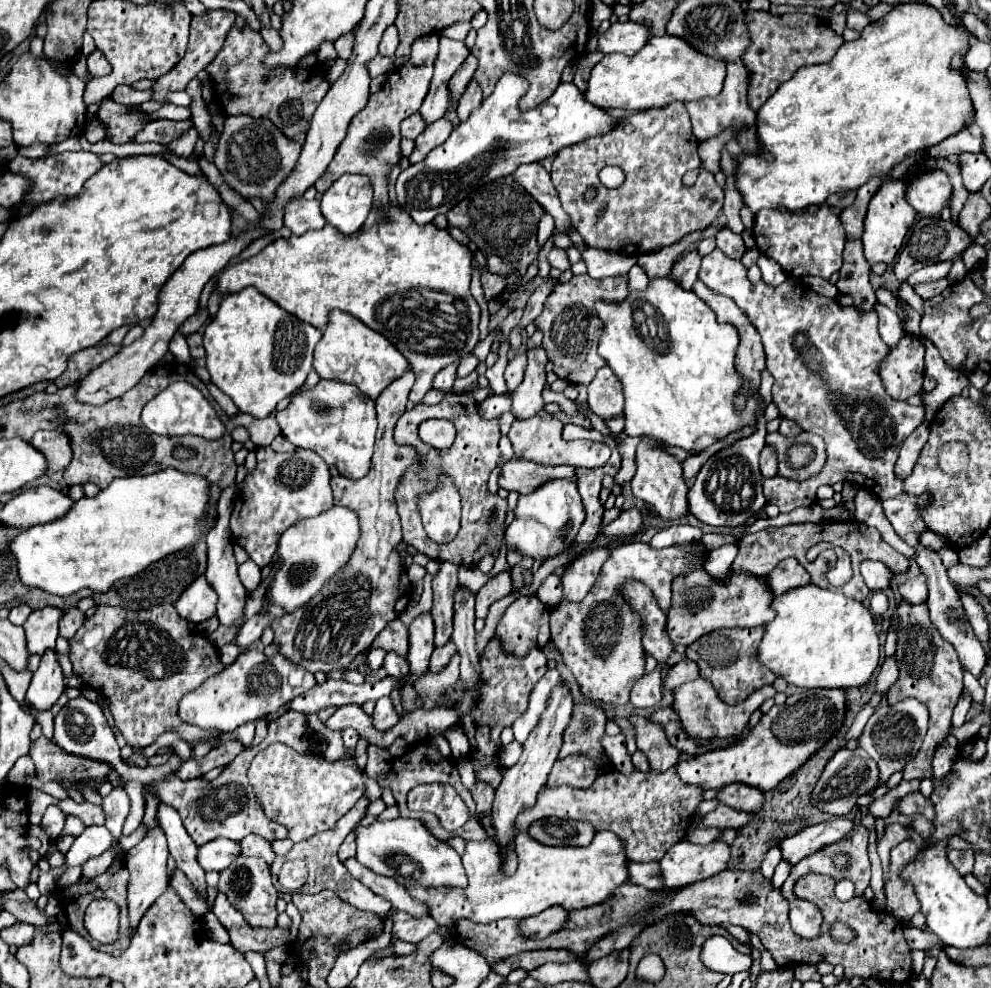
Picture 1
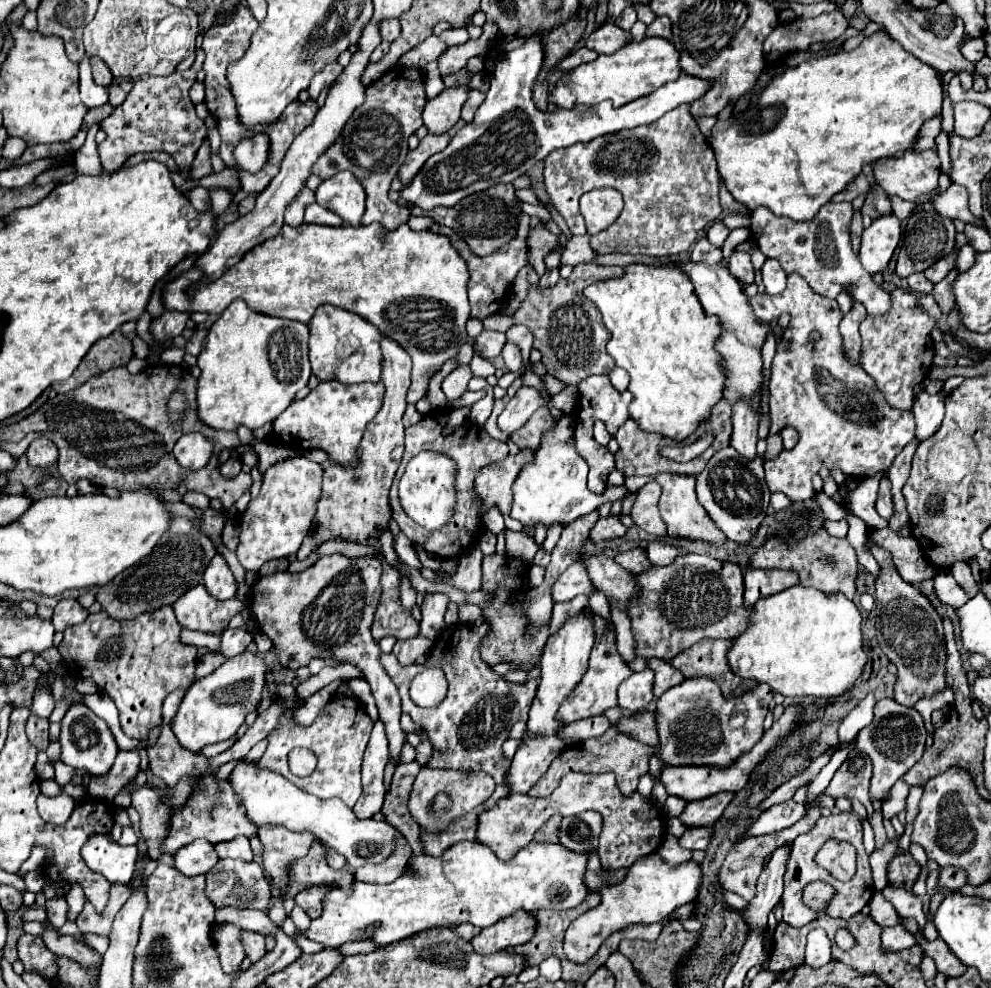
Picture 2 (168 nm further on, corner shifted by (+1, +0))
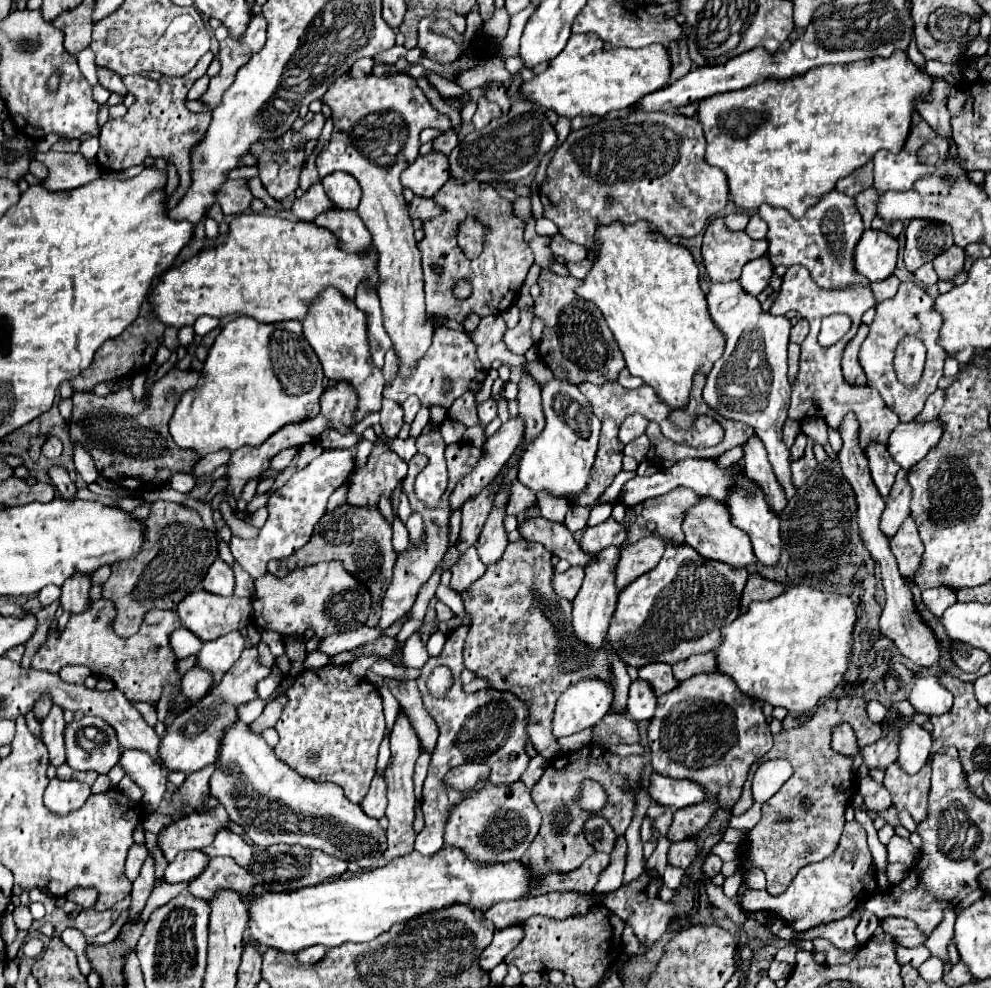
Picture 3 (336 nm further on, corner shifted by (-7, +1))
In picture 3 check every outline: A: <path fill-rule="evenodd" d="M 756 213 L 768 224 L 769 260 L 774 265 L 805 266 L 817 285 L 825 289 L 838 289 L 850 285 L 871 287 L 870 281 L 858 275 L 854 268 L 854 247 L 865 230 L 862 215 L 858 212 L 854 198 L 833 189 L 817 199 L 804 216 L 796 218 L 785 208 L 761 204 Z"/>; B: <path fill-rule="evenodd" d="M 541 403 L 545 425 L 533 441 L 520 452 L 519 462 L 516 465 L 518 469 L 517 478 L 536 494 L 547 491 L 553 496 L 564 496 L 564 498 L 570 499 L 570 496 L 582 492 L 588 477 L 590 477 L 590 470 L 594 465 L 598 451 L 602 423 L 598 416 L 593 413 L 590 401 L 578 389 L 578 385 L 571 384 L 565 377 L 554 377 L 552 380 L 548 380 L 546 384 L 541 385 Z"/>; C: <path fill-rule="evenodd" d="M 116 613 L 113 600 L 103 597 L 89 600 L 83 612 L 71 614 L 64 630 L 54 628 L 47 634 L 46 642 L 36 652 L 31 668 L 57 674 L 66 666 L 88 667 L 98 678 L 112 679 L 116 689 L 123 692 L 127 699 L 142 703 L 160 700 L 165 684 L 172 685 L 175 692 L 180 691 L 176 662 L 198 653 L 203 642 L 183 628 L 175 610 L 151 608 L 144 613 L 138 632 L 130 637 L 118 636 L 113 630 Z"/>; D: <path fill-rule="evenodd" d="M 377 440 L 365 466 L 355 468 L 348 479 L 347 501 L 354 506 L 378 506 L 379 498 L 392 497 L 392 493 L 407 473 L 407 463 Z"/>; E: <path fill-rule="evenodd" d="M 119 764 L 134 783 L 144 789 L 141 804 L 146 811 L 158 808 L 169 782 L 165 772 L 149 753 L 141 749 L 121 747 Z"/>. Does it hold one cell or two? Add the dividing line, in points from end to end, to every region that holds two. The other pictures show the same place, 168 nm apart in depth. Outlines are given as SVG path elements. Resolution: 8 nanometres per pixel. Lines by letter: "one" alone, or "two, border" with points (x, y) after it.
A: one
B: one
C: two, border (182, 627), (178, 627), (168, 638), (171, 651), (177, 659)
D: one
E: one

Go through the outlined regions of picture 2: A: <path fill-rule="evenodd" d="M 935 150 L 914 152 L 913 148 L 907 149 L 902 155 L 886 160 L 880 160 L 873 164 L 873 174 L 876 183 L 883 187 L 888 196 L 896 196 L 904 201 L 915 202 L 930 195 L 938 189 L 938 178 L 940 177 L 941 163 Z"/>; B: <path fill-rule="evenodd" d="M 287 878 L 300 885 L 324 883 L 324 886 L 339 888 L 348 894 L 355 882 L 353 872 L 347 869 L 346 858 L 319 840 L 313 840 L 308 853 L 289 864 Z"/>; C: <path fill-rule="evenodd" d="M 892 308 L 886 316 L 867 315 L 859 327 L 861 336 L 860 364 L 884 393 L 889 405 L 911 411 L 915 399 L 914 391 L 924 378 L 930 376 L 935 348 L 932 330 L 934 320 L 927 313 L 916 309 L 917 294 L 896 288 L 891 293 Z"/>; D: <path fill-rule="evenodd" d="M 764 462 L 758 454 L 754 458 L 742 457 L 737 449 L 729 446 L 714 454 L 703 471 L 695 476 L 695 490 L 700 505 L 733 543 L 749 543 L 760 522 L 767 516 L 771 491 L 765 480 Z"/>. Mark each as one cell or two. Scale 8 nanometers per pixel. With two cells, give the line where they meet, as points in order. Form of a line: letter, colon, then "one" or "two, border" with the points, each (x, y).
A: one
B: two, border (327, 848), (325, 854), (327, 863), (335, 869), (346, 868)
C: one
D: one

